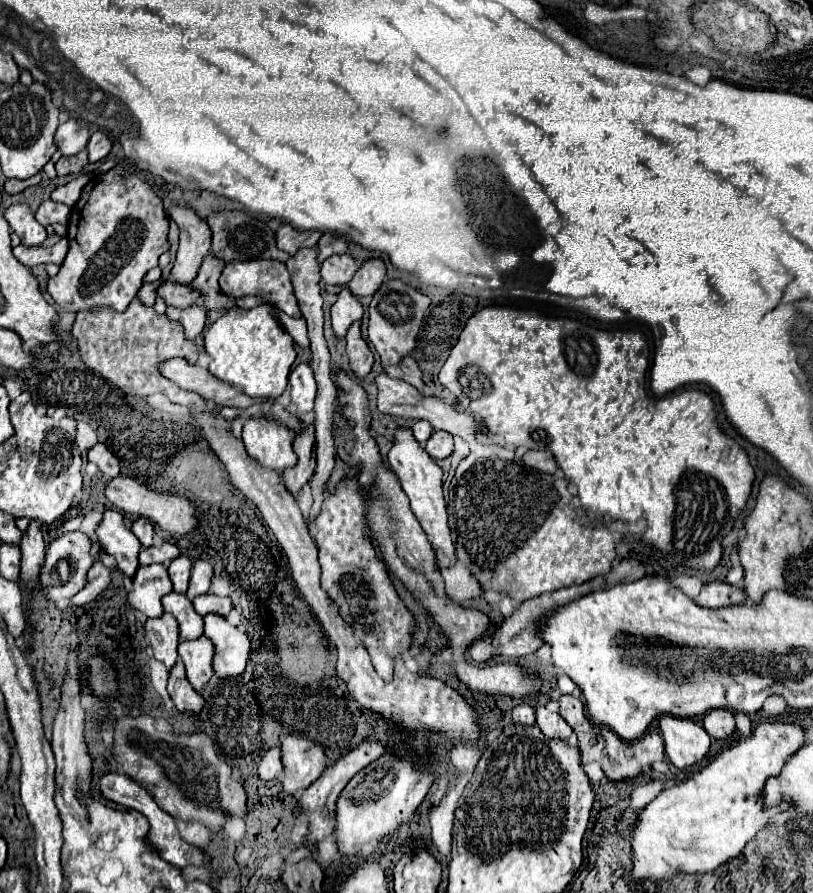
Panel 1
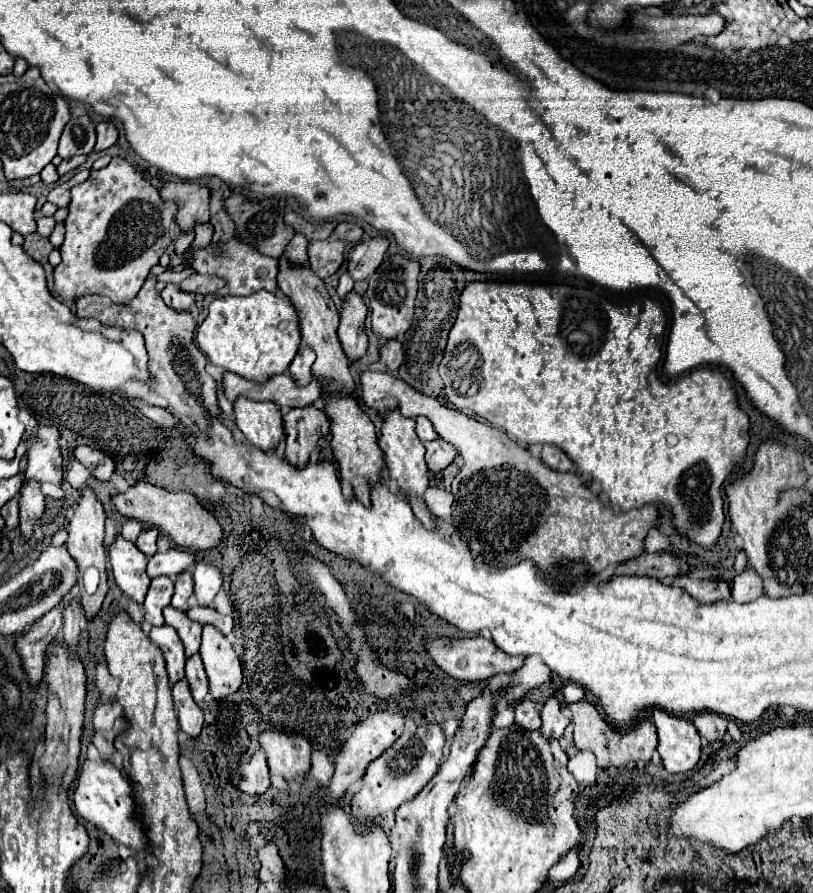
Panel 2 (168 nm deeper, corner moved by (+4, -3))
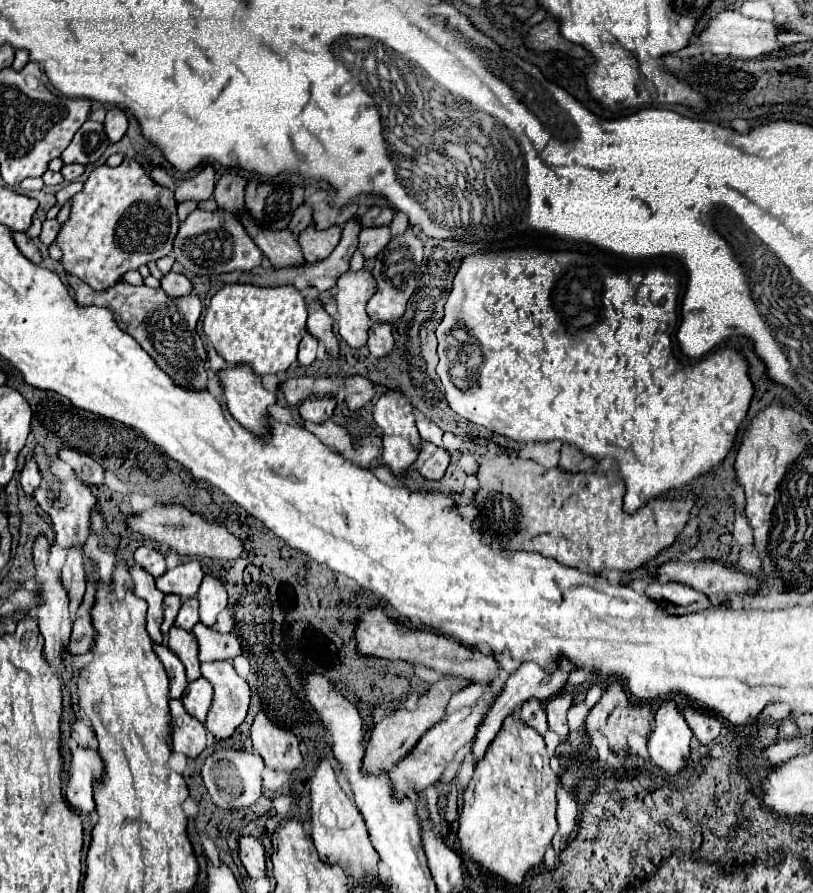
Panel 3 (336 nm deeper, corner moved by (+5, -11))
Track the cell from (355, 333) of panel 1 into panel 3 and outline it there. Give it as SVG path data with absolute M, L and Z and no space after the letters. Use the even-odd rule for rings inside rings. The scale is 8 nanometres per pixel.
M368 268L358 272L348 270L338 278L338 334L340 338L352 346L360 348L366 344L370 316L366 312L366 302L376 292L376 280Z

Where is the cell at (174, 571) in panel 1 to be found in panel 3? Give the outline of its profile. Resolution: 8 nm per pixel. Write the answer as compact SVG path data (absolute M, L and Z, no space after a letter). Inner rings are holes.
M190 598L182 604L180 612L178 612L178 618L176 618L176 626L186 630L186 632L192 632L192 628L200 622L200 616L198 616L198 598Z

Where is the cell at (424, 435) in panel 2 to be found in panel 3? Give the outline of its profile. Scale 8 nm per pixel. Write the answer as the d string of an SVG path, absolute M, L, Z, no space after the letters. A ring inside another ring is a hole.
M428 418L418 420L416 426L418 426L418 432L420 432L422 440L432 442L432 444L436 444L436 446L442 446L442 434L444 434L444 432L442 432L442 428L438 428L432 420L428 420Z

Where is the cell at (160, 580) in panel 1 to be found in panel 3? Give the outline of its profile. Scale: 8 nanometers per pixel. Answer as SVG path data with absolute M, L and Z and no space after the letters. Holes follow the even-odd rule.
M170 594L164 598L164 622L162 622L162 632L168 634L168 630L174 626L174 620L176 620L176 612L180 610L180 598Z

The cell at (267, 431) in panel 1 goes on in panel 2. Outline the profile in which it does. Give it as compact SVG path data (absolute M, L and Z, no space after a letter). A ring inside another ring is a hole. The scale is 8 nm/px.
M237 398L235 424L243 436L259 450L275 450L283 438L283 416L275 402L253 402L247 398Z

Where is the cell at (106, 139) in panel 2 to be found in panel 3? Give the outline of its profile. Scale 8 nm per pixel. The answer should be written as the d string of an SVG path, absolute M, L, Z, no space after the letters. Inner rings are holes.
M120 108L108 110L106 120L104 120L104 128L106 128L106 134L108 134L110 142L118 142L128 128L128 118L126 118L124 110L120 110Z

